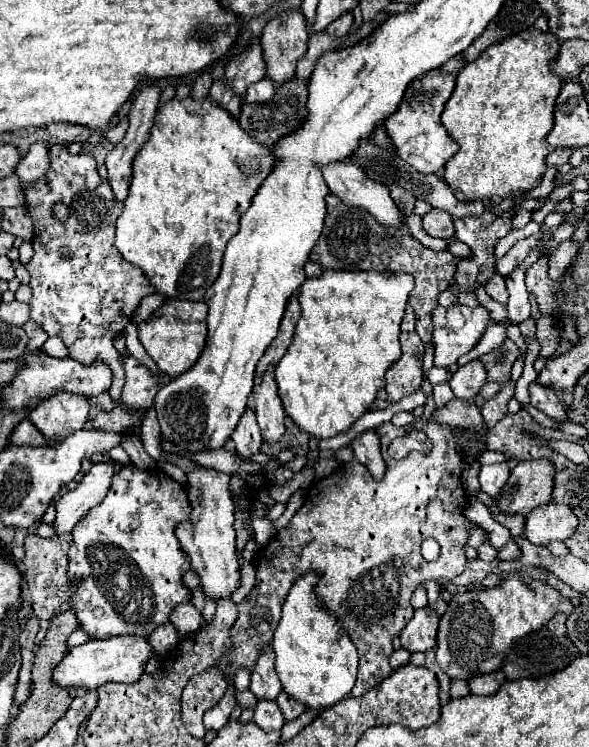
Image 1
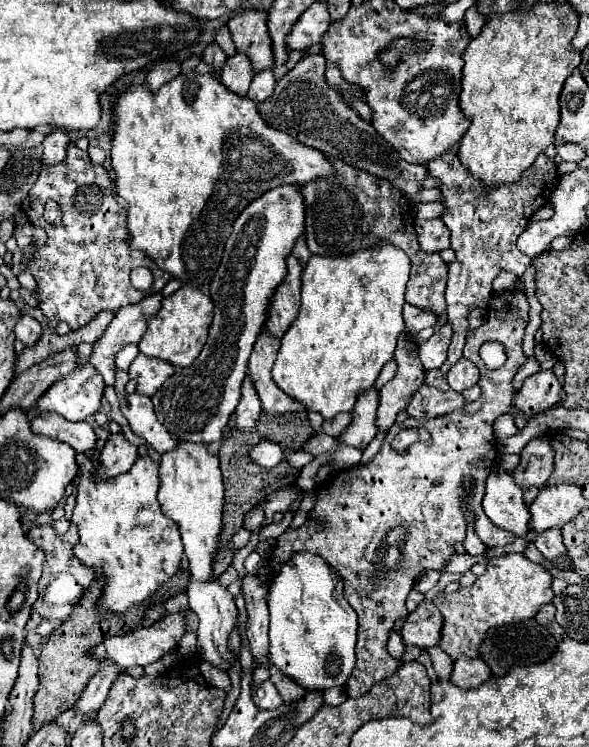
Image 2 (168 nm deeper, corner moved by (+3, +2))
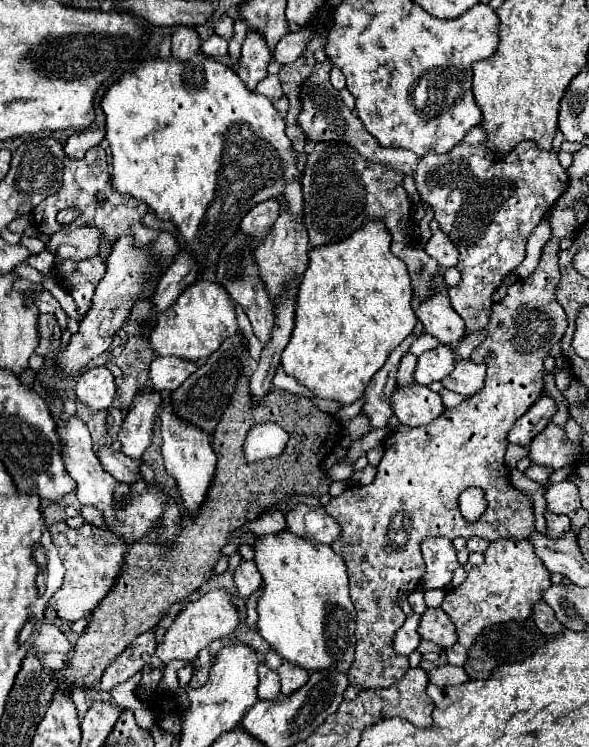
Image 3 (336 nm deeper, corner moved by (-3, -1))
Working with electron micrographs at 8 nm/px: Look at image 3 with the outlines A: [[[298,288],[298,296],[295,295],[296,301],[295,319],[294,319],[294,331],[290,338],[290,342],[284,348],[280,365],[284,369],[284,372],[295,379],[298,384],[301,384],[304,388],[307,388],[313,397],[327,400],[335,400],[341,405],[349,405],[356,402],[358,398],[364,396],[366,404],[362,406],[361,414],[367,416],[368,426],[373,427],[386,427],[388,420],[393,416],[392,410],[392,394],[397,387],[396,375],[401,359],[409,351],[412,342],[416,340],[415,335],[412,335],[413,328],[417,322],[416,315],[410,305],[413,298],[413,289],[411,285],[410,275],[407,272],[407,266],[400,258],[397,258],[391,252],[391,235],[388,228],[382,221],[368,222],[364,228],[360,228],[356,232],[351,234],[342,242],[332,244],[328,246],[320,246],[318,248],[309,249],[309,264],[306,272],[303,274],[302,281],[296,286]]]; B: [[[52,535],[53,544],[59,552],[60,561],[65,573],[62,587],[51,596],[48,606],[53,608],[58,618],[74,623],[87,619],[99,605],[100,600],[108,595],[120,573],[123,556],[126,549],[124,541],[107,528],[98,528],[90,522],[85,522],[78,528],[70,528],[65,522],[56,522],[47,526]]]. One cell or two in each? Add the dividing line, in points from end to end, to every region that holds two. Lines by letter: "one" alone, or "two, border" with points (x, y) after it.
A: two, border (411, 334), (387, 355), (383, 365), (371, 377), (371, 380), (363, 389), (363, 395)
B: one

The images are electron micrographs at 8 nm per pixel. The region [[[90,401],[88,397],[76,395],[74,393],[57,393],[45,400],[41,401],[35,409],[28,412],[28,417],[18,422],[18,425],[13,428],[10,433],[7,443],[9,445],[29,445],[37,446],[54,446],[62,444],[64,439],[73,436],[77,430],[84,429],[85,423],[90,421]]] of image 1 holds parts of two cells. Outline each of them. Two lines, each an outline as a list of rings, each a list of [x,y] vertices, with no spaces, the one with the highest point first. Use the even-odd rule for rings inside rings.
[[[57,393],[41,401],[28,412],[27,420],[44,435],[46,446],[62,444],[64,439],[84,429],[90,421],[90,401],[88,397],[74,393]]]
[[[25,418],[22,419],[21,422],[18,422],[18,425],[13,428],[13,432],[10,433],[7,443],[19,447],[22,447],[22,445],[37,447],[46,446],[47,441],[44,435]]]

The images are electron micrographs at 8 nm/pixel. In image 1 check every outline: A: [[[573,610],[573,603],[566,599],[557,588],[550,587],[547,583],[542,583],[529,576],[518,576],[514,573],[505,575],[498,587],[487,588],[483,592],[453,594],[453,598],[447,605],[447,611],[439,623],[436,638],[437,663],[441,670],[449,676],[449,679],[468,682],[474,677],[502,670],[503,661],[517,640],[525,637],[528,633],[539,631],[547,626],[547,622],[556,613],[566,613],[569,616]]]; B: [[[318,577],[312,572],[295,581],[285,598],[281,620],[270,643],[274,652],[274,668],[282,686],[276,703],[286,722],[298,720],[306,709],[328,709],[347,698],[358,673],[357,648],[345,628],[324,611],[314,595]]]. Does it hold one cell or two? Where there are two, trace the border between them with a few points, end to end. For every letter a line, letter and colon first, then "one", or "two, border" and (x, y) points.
A: one
B: two, border (282, 691), (284, 690), (306, 708)

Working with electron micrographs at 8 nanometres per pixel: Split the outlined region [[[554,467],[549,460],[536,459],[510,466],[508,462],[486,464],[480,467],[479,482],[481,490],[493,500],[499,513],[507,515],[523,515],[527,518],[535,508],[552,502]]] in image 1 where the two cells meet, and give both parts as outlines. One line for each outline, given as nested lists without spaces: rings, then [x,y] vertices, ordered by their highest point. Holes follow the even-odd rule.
[[[536,459],[516,463],[502,486],[500,493],[492,497],[499,513],[523,515],[527,518],[535,508],[552,502],[554,467],[549,460]]]
[[[508,462],[486,464],[480,467],[479,482],[481,490],[491,498],[500,493],[511,473],[511,466]]]

